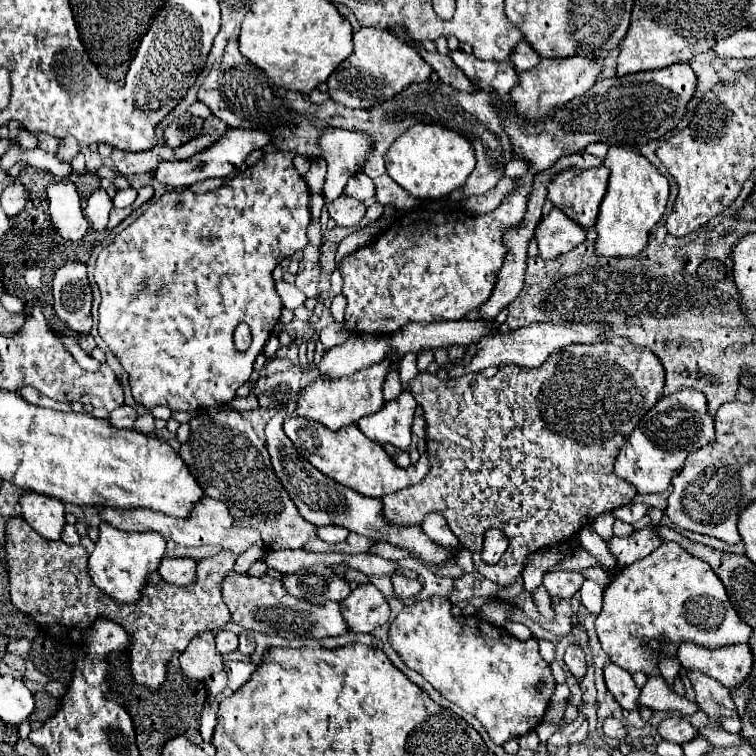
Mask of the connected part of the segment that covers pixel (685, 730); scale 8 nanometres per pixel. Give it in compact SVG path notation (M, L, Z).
M666 718L658 726L658 734L664 740L676 742L676 744L684 744L684 742L688 742L688 740L692 740L696 736L696 728L688 720L682 720L682 718Z

